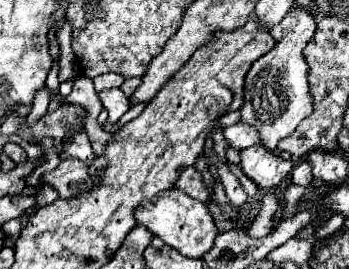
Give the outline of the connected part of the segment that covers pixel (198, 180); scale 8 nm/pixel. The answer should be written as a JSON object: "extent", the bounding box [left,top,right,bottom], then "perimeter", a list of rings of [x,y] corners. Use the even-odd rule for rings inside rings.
{"extent":[175,167,211,203],"perimeter":[[[185,167],[179,173],[179,179],[175,183],[175,187],[183,193],[187,193],[193,199],[199,199],[203,203],[209,203],[211,195],[209,195],[209,187],[205,187],[203,175],[195,169],[195,167]]]}

